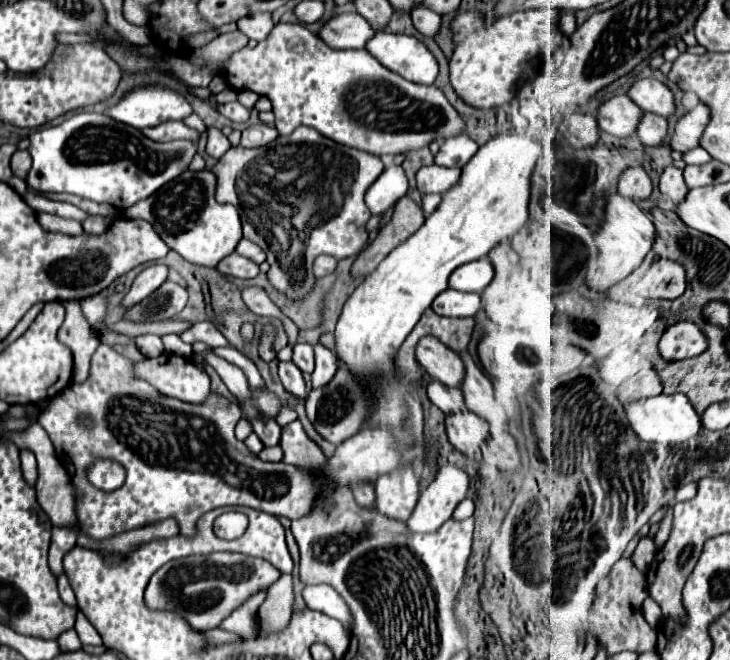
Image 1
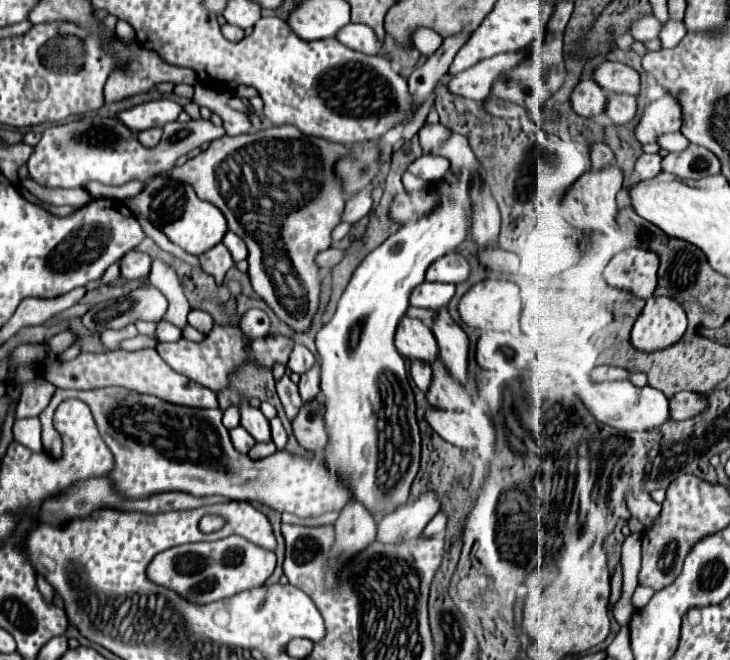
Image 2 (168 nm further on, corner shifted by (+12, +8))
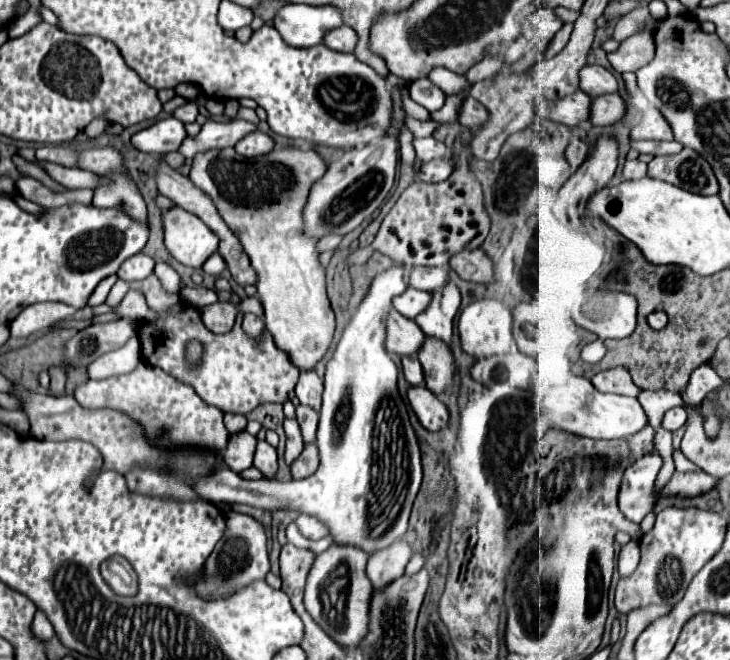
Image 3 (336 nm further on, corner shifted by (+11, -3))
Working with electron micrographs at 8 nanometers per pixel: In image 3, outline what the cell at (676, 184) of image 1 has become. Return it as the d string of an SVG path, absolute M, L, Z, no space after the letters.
M639 159L625 161L625 167L623 167L623 177L625 179L641 179L645 175L647 175L647 163L641 163Z

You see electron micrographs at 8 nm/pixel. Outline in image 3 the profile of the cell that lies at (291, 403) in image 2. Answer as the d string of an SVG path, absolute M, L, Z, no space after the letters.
M285 419L285 433L287 433L287 445L285 445L285 463L291 467L291 463L301 455L303 451L303 439L301 431L295 419Z

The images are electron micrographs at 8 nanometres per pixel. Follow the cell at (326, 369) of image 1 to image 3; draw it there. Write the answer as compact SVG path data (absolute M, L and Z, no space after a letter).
M297 407L297 423L301 427L301 435L303 435L303 441L305 445L307 443L313 443L315 441L315 433L317 433L317 411L313 411L311 407Z

